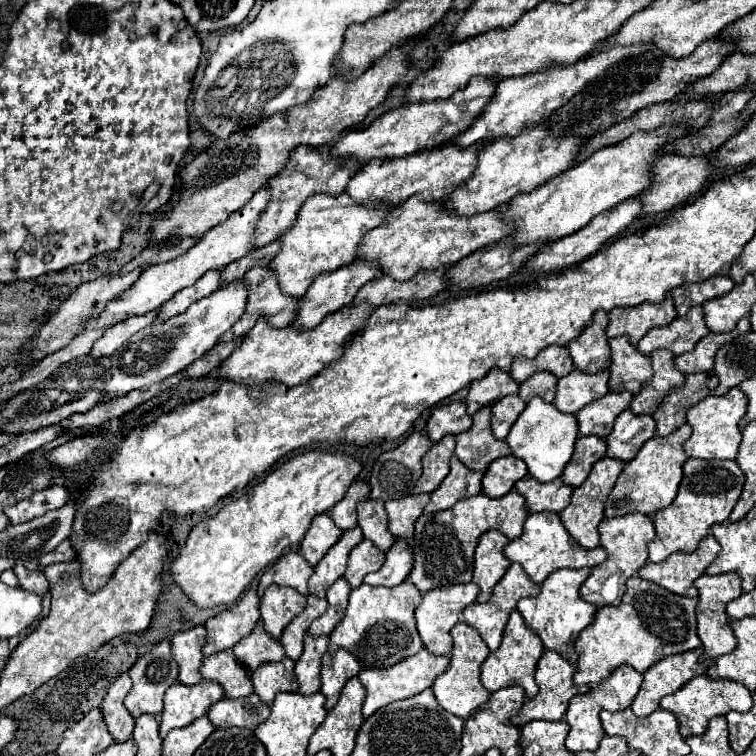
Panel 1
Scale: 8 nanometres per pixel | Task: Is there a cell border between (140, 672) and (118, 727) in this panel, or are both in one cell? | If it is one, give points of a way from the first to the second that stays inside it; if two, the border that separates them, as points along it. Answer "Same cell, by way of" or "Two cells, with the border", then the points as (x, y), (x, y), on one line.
Two cells, with the border (128, 673), (132, 679), (132, 687), (128, 694), (126, 694), (123, 703), (126, 710), (135, 719)

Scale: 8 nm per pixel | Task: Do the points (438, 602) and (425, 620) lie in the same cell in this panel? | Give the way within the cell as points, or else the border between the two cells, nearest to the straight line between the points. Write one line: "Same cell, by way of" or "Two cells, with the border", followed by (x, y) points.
Same cell, by way of (433, 612)

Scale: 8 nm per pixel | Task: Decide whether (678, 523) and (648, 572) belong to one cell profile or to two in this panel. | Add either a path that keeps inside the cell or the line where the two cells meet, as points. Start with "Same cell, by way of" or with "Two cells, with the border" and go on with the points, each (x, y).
Two cells, with the border (648, 561), (658, 563), (669, 558), (670, 554), (674, 552), (693, 552), (695, 549), (698, 549), (700, 542), (710, 534)

